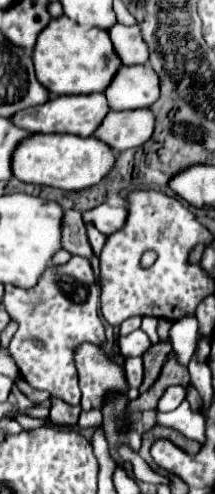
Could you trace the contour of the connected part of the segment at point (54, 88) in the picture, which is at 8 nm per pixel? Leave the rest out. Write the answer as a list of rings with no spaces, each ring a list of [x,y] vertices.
[[[66,16],[52,18],[44,32],[40,32],[34,44],[32,60],[38,82],[54,96],[104,92],[118,68],[122,66],[104,30],[84,28]]]

